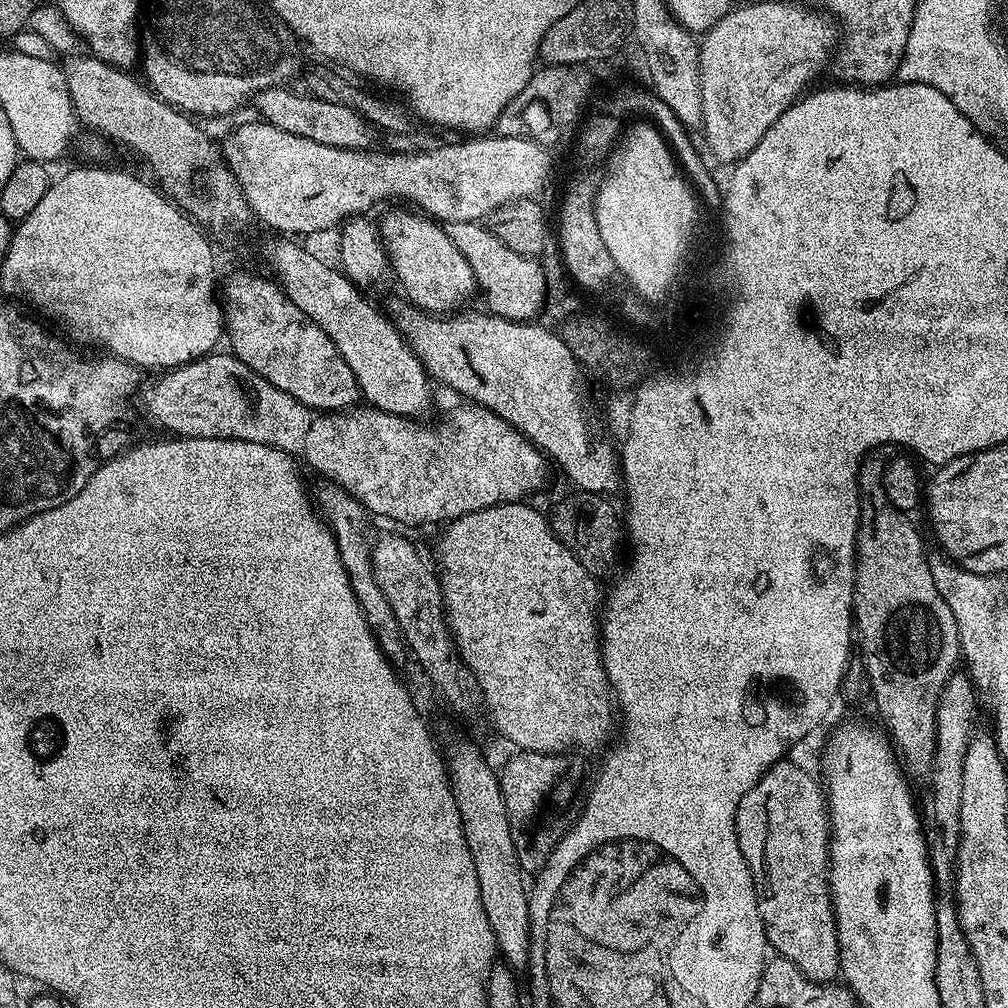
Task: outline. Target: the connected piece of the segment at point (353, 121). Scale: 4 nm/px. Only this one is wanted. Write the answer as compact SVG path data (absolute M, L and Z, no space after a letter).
M277 86L262 90L255 96L254 105L263 123L278 126L278 130L286 130L286 134L298 134L298 138L310 138L310 142L322 142L322 146L361 150L373 147L374 128L357 112L338 106L336 102L322 102L322 98L314 98L303 91L291 92L290 89L288 86Z

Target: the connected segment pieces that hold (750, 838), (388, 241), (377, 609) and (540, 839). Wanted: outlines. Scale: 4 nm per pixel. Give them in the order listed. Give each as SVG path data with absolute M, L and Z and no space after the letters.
M788 763L775 764L742 798L736 811L738 846L752 875L758 914L762 914L771 951L794 962L811 980L832 982L841 975L841 970L836 915L828 886L830 825L826 792L817 777L815 780L806 769Z
M388 212L378 221L391 273L400 279L407 303L433 314L455 313L477 291L474 270L437 221L412 212Z
M320 482L314 492L314 504L318 509L323 521L334 534L338 554L342 558L342 566L350 578L351 589L354 590L355 597L358 598L359 605L362 606L363 614L367 618L372 632L376 636L377 642L385 656L393 663L399 663L408 658L408 647L404 641L399 624L391 609L388 597L374 581L372 568L373 541L368 541L368 520L370 513L359 500L355 500L345 488L331 482Z
M523 750L515 754L517 756L504 769L499 769L498 779L506 802L506 814L510 818L510 838L514 838L518 862L525 873L535 874L546 866L557 842L575 824L580 809L584 807L586 796L583 791L580 793L584 764L576 754Z

